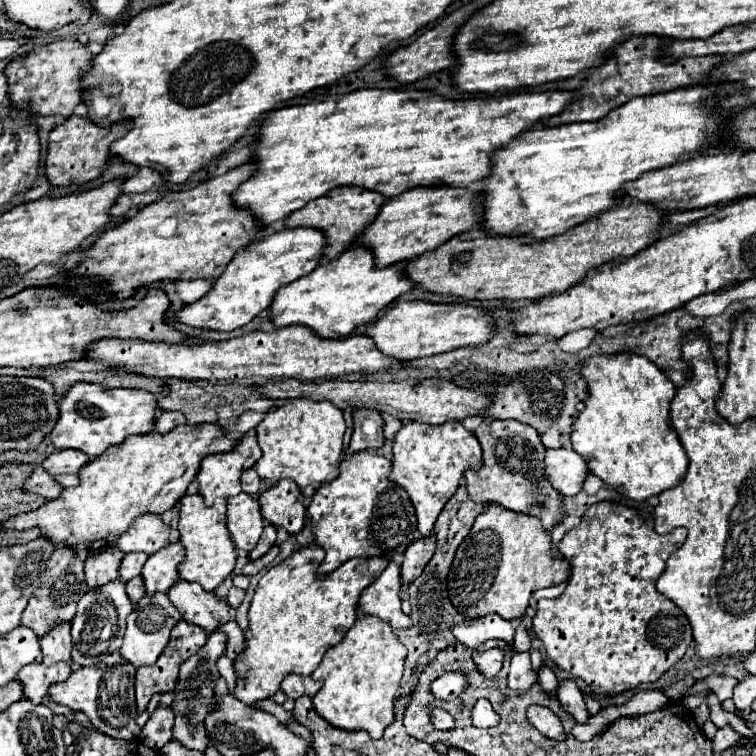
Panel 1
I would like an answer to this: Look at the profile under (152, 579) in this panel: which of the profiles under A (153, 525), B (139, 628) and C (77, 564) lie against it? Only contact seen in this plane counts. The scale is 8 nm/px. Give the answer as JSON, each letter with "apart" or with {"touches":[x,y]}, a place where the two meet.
{"A":{"touches":[159,549]},"B":{"touches":[155,593]},"C":"apart"}

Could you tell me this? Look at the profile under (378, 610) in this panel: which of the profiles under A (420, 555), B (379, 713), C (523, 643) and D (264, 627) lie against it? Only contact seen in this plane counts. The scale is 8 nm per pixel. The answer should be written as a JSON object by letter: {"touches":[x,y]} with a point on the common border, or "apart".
{"A":{"touches":[399,575]},"B":{"touches":[379,618]},"C":"apart","D":{"touches":[370,584]}}

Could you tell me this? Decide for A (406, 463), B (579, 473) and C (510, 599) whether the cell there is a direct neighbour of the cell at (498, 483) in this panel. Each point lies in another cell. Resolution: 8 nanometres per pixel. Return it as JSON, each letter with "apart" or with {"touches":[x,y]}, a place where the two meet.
{"A":{"touches":[482,457]},"B":{"touches":[546,478]},"C":{"touches":[522,512]}}

